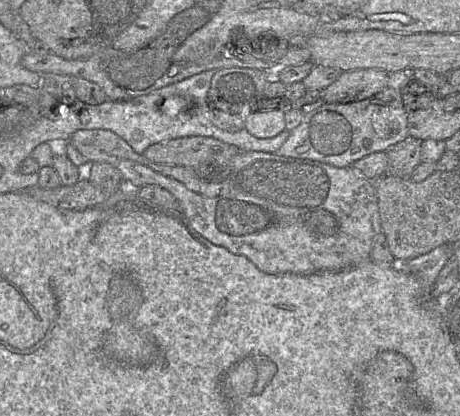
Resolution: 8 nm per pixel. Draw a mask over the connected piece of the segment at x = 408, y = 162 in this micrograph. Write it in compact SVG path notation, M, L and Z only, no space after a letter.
M408 136L385 151L388 159L387 174L398 178L409 178L413 170L422 162L421 142Z

